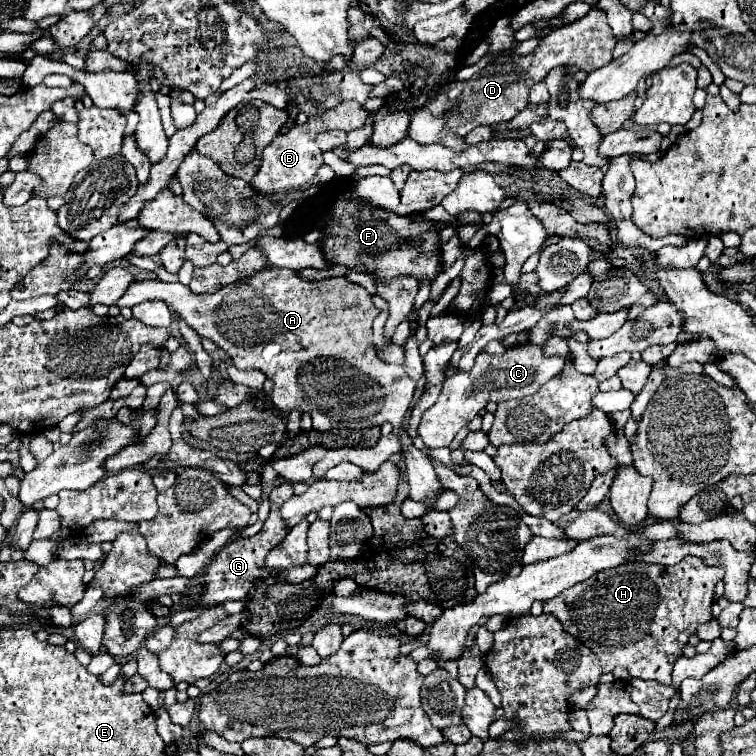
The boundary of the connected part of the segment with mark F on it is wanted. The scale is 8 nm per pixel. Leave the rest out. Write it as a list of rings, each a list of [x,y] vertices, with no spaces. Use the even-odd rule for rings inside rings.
[[[344,191],[336,203],[330,209],[328,221],[320,223],[318,231],[322,233],[322,239],[318,241],[318,245],[324,249],[324,259],[330,261],[330,265],[340,265],[346,269],[354,269],[360,273],[368,273],[372,275],[374,283],[390,283],[392,279],[398,277],[414,277],[418,281],[422,281],[424,277],[434,281],[442,271],[442,251],[434,251],[430,247],[440,247],[438,245],[438,231],[436,231],[436,239],[434,239],[434,231],[426,229],[426,227],[438,227],[436,221],[426,219],[422,213],[416,215],[392,215],[390,211],[380,211],[380,207],[364,207],[364,203],[356,203],[356,199],[352,201],[352,191]]]

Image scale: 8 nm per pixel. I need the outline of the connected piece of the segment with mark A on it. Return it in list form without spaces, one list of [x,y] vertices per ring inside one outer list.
[[[266,267],[260,275],[244,279],[244,283],[230,283],[216,293],[196,295],[182,283],[164,283],[160,279],[146,279],[130,283],[128,291],[114,303],[116,307],[134,307],[142,301],[160,299],[164,301],[178,317],[182,317],[200,337],[206,337],[224,349],[234,367],[238,369],[258,369],[274,383],[272,403],[290,413],[294,409],[308,413],[312,417],[316,431],[334,431],[334,429],[366,429],[372,425],[382,425],[384,421],[392,423],[394,435],[400,439],[402,455],[406,461],[406,475],[410,483],[410,495],[414,501],[430,501],[428,509],[434,507],[440,483],[434,471],[432,461],[412,445],[412,439],[406,429],[402,429],[404,415],[410,407],[416,383],[406,375],[398,365],[388,365],[376,355],[376,345],[372,341],[372,321],[380,313],[374,307],[372,295],[344,277],[332,277],[322,281],[300,279],[292,269]]]

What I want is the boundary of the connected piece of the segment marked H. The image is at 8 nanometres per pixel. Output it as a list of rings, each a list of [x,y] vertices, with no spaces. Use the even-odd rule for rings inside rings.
[[[684,557],[678,565],[672,567],[634,561],[604,569],[590,579],[568,587],[560,595],[544,601],[544,613],[558,617],[570,635],[578,637],[586,647],[590,647],[598,655],[604,673],[612,671],[614,667],[624,667],[628,669],[630,677],[654,679],[662,685],[670,685],[674,661],[682,655],[682,647],[688,643],[688,637],[696,633],[700,623],[712,619],[714,587],[722,579],[724,567],[710,567],[700,557]]]

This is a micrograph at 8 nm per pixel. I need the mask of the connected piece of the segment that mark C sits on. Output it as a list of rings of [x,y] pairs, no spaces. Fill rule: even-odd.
[[[524,343],[506,349],[504,355],[488,355],[482,351],[476,357],[470,373],[456,373],[444,381],[438,401],[430,409],[426,409],[420,419],[418,435],[422,437],[426,447],[448,447],[456,433],[464,425],[468,425],[480,413],[480,409],[486,407],[488,401],[498,403],[532,395],[542,383],[558,375],[562,367],[564,367],[562,357],[544,357],[540,353],[540,347],[534,343]]]

